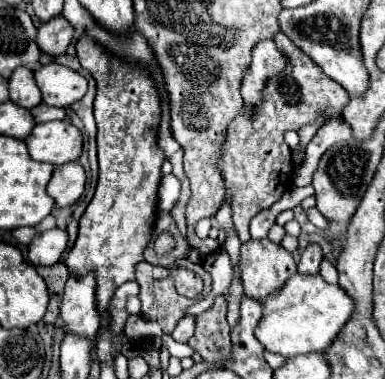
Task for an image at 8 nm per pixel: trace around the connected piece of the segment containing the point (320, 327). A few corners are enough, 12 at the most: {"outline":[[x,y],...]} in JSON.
{"outline":[[295,273],[263,303],[255,329],[285,359],[323,351],[353,299]]}

